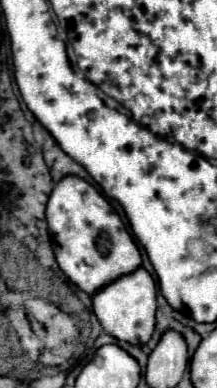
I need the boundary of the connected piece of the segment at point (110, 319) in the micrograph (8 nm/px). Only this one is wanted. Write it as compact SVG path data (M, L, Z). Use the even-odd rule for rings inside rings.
M139 268L131 276L121 276L119 280L107 284L107 288L101 288L93 296L93 312L109 336L121 342L129 342L133 346L145 344L151 340L155 332L155 312L157 312L155 296L157 288L151 274L145 268Z

